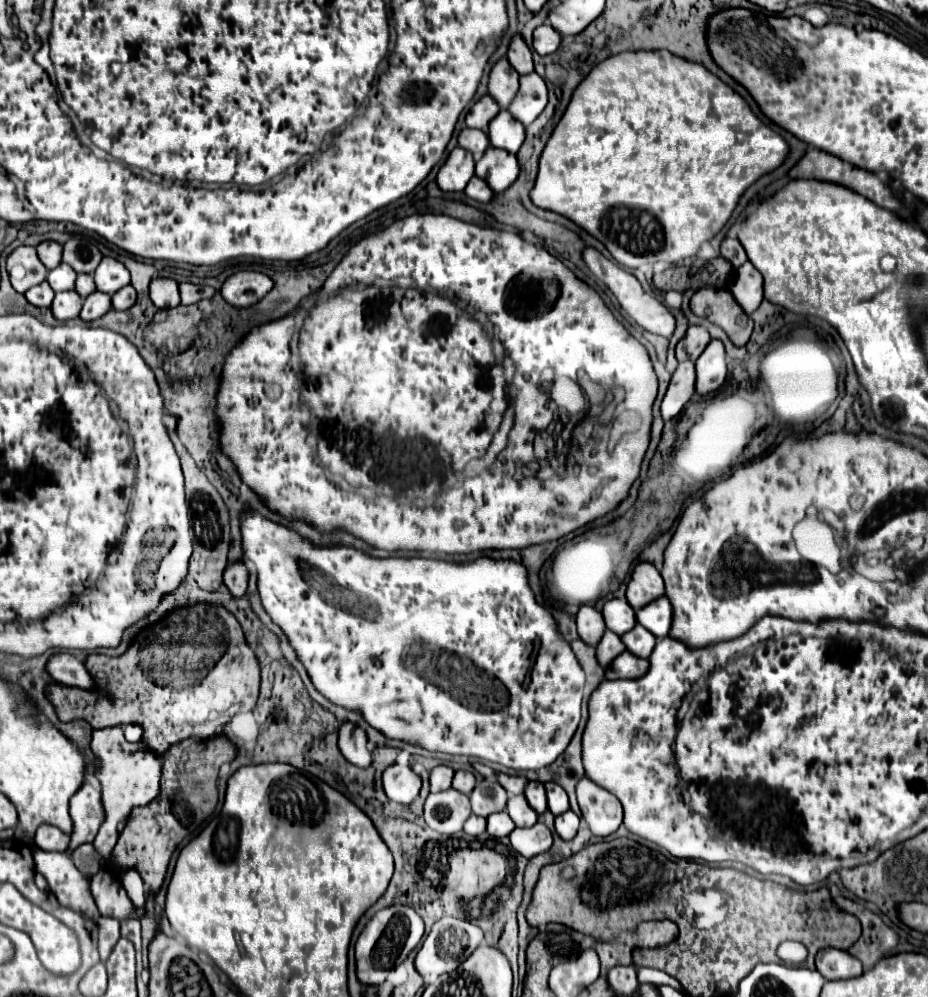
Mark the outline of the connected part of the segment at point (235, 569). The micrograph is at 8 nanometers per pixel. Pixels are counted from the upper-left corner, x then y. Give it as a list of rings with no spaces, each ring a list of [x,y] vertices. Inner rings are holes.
[[[244,560],[238,562],[230,562],[224,570],[224,584],[230,588],[230,592],[234,596],[244,596],[246,588],[248,588],[248,568],[244,564]]]

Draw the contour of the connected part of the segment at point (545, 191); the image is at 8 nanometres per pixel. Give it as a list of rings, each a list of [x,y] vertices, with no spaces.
[[[666,50],[656,52],[624,52],[610,56],[608,60],[600,62],[574,90],[572,100],[562,116],[562,120],[556,124],[548,144],[544,146],[540,160],[538,160],[538,176],[536,184],[530,192],[530,200],[534,206],[552,210],[556,214],[566,216],[576,226],[584,228],[588,234],[592,234],[596,240],[600,240],[608,252],[614,256],[614,260],[628,268],[638,268],[640,264],[654,264],[656,260],[664,262],[680,262],[684,258],[692,258],[702,242],[708,242],[730,218],[732,210],[738,204],[738,198],[742,192],[756,182],[762,174],[770,172],[772,168],[780,166],[782,160],[788,154],[788,144],[766,124],[762,124],[748,104],[722,80],[718,80],[714,74],[710,74],[700,64],[692,64],[688,60],[682,60]]]

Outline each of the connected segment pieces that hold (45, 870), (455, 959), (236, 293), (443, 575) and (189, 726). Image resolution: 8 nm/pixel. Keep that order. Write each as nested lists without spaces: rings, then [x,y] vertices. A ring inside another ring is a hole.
[[[38,848],[34,850],[34,862],[36,862],[36,872],[40,872],[48,880],[48,886],[56,894],[60,904],[64,904],[66,908],[72,908],[74,912],[84,912],[90,920],[100,918],[100,912],[96,912],[96,904],[90,894],[88,878],[82,872],[78,872],[78,868],[72,864],[66,852],[44,852]]]
[[[444,916],[430,928],[422,948],[418,950],[416,970],[424,978],[454,972],[460,966],[460,962],[464,962],[482,942],[484,942],[484,934],[478,926],[470,924],[468,920],[460,920],[460,918],[454,918],[454,916]]]
[[[236,272],[222,284],[222,296],[228,304],[244,308],[256,304],[272,288],[272,280],[260,272]]]
[[[248,510],[244,514],[242,520],[242,544],[244,544],[244,558],[252,560],[256,570],[258,570],[258,590],[260,590],[260,598],[262,604],[266,608],[266,612],[272,616],[272,620],[282,628],[282,632],[290,638],[292,646],[298,652],[298,658],[304,662],[304,666],[308,668],[308,674],[314,682],[314,686],[334,704],[340,704],[344,708],[350,710],[360,710],[364,720],[380,730],[386,738],[396,738],[396,740],[406,740],[410,744],[418,744],[430,752],[446,752],[446,754],[464,754],[464,756],[476,756],[479,760],[488,760],[488,762],[496,762],[500,766],[512,768],[512,770],[538,770],[544,766],[550,766],[570,744],[578,722],[580,722],[580,702],[582,702],[582,690],[584,690],[584,672],[572,652],[572,648],[568,648],[568,642],[562,640],[556,632],[556,622],[552,618],[552,614],[536,604],[532,590],[528,588],[528,572],[522,564],[516,564],[512,560],[490,560],[490,558],[478,558],[478,560],[468,561],[465,563],[455,563],[445,560],[425,559],[425,558],[386,558],[386,560],[376,560],[370,558],[354,548],[318,548],[312,546],[310,542],[306,542],[304,538],[300,538],[292,528],[280,526],[276,522],[270,522],[266,518],[262,518],[260,514]],[[420,638],[426,640],[428,644],[436,644],[440,648],[448,648],[452,652],[460,652],[464,654],[462,658],[468,660],[466,664],[472,664],[466,672],[460,672],[462,676],[458,676],[458,670],[446,670],[446,676],[436,676],[436,672],[444,672],[444,670],[414,670],[412,666],[406,668],[402,664],[402,650],[412,646],[412,640]],[[480,668],[494,680],[480,680]]]
[[[198,602],[198,604],[192,604],[192,606],[184,606],[184,608],[174,608],[172,612],[168,612],[162,620],[158,620],[156,624],[152,626],[146,626],[144,630],[140,630],[140,634],[132,640],[132,644],[128,646],[128,650],[122,654],[122,656],[106,656],[106,654],[88,654],[86,656],[86,670],[90,672],[92,680],[96,680],[96,692],[84,692],[82,688],[68,688],[64,684],[48,684],[44,690],[46,690],[46,696],[48,700],[52,702],[54,710],[56,710],[56,716],[60,718],[60,722],[76,722],[76,720],[84,720],[88,722],[92,728],[112,728],[112,726],[124,726],[124,724],[140,724],[144,734],[142,734],[142,740],[148,740],[148,746],[156,752],[156,754],[162,754],[166,752],[172,744],[180,742],[180,740],[186,740],[186,738],[210,738],[214,736],[226,722],[230,722],[230,718],[236,714],[236,712],[250,712],[254,706],[256,706],[256,700],[258,700],[258,694],[260,694],[260,664],[256,660],[256,654],[254,650],[248,646],[246,642],[246,636],[242,632],[242,626],[240,622],[236,620],[236,616],[232,612],[228,612],[222,604],[208,604],[208,602]]]

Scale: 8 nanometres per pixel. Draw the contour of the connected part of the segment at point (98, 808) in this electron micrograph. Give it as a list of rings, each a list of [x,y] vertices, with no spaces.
[[[84,782],[70,800],[70,816],[74,820],[74,832],[70,836],[70,850],[76,850],[80,844],[94,842],[94,836],[104,820],[100,792]]]

